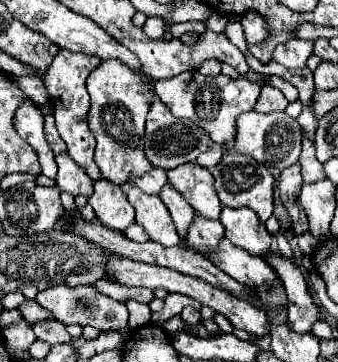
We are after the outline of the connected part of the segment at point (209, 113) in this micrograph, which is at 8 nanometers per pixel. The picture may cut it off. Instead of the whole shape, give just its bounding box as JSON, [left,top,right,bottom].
[155,72,261,142]

